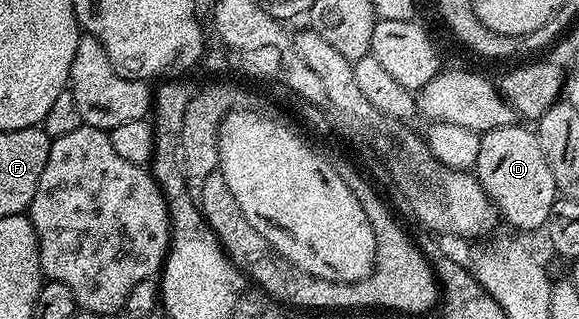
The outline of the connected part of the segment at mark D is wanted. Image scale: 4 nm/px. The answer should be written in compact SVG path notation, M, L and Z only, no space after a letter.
M515 122L508 126L500 126L496 130L488 130L480 135L480 158L476 158L473 171L478 177L480 186L494 201L499 217L506 220L514 228L522 232L534 232L545 225L548 214L560 193L556 186L556 178L552 178L552 166L548 166L548 158L540 146L537 135L530 132L521 123Z

